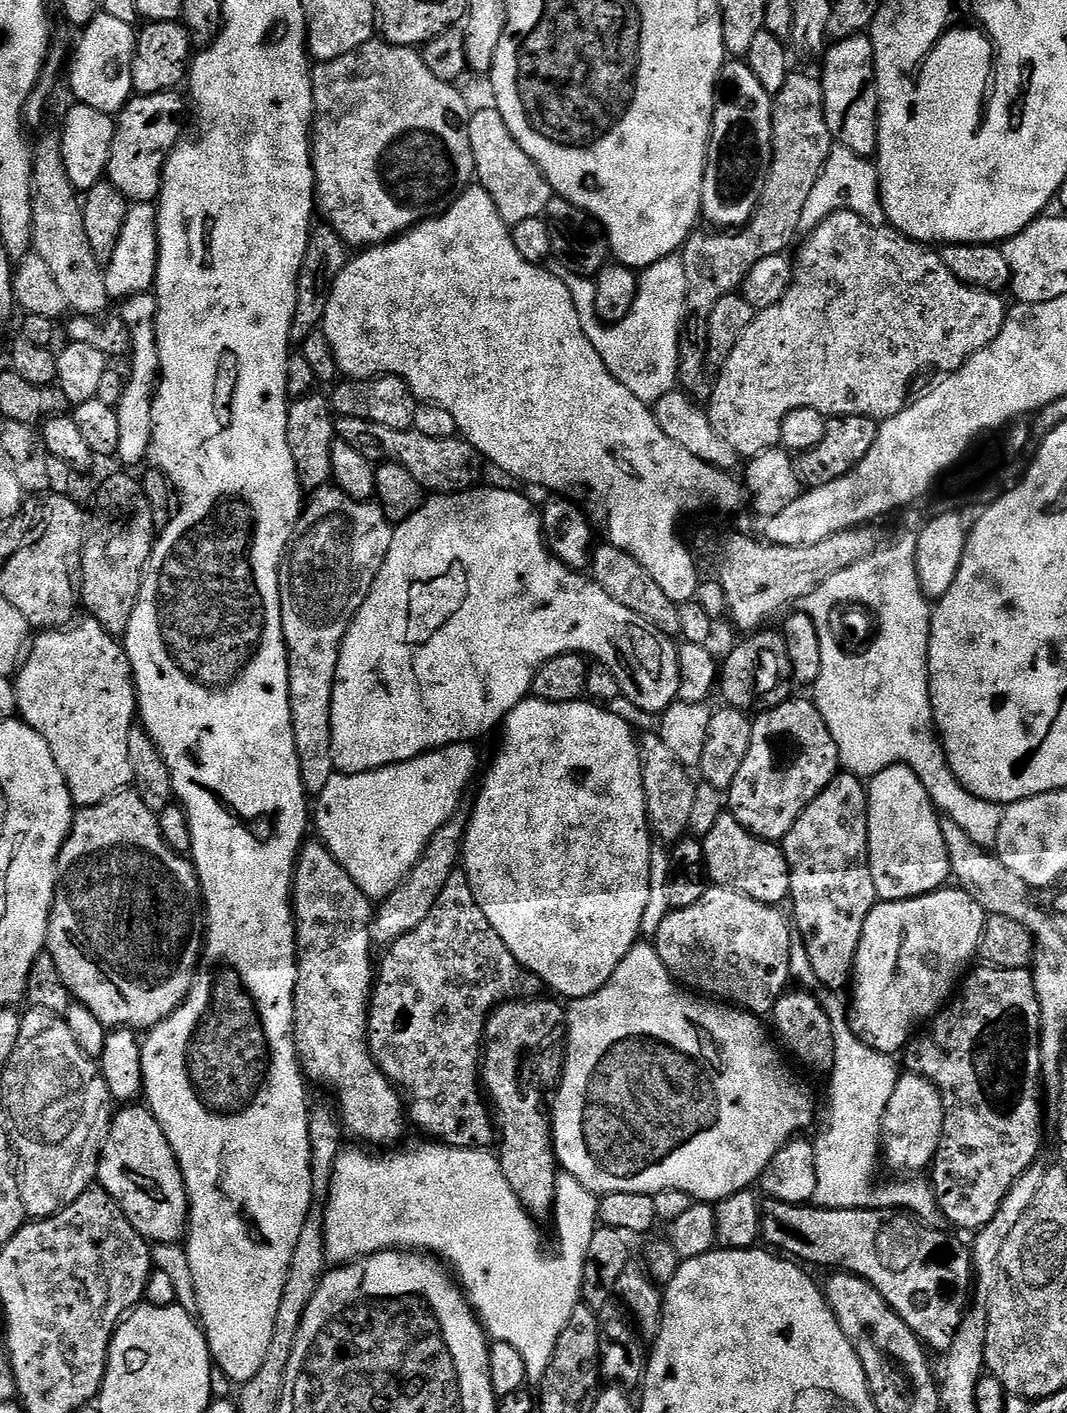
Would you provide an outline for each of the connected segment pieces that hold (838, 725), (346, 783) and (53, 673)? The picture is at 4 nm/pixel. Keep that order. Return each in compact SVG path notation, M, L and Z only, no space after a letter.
M904 536L897 544L883 548L846 570L838 570L838 574L821 583L824 592L820 596L832 596L832 600L824 600L828 612L816 612L813 620L821 652L820 672L814 683L816 709L828 723L839 763L847 771L871 778L892 764L908 765L928 789L933 805L945 817L948 815L951 823L962 826L980 848L991 849L1002 826L1004 808L972 795L957 780L948 766L946 749L934 731L932 696L928 693L928 643L934 608L926 595L921 569L920 572L916 569L917 537Z
M469 742L467 744L451 744L445 748L438 748L435 752L424 752L418 758L407 760L401 764L391 764L385 768L376 768L373 772L359 772L358 774L350 774L345 776L343 774L333 774L330 782L326 784L324 789L318 793L317 802L314 804L314 828L320 831L319 839L322 841L325 848L330 850L330 854L337 862L344 867L348 876L354 883L359 886L361 892L373 902L383 901L387 896L394 891L399 884L403 884L404 879L409 872L416 867L417 862L420 861L421 856L424 855L428 848L428 843L434 838L434 834L443 824L449 823L453 819L452 816L456 812L456 807L460 804L460 799L464 796L464 791L468 788L468 783L472 780L472 775L476 772L476 747L475 743Z
M99 621L78 624L37 635L40 637L37 640L35 637L14 683L19 715L25 724L47 738L68 783L73 805L89 808L125 791L133 783L130 734L138 720L138 693L123 645Z

